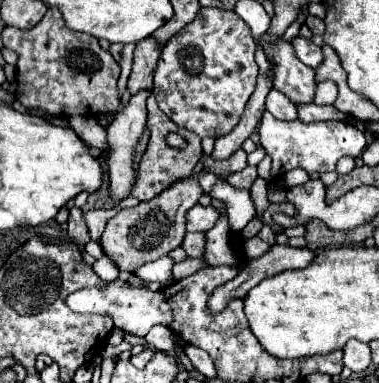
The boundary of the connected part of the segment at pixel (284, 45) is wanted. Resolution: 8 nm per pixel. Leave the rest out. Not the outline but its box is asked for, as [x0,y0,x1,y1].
[261,36,317,106]

